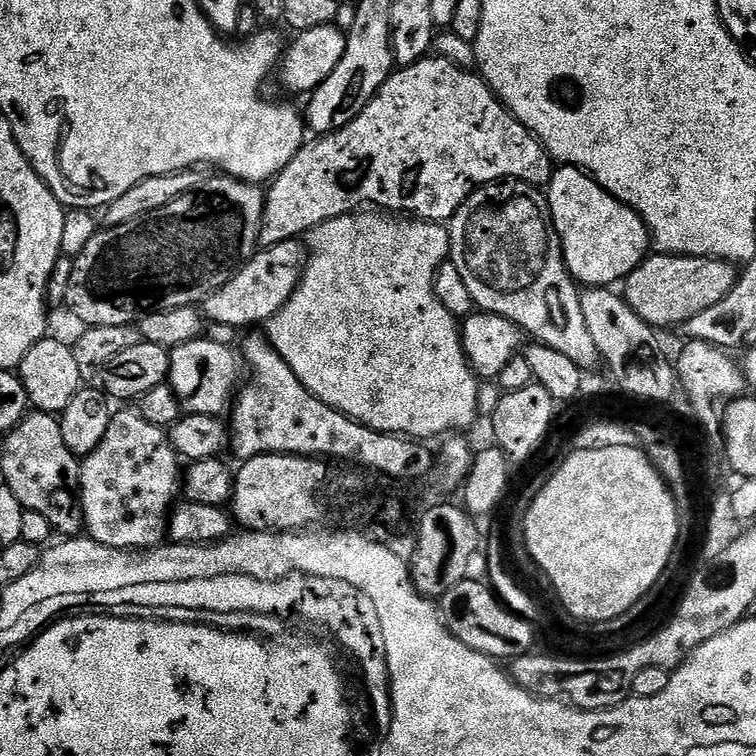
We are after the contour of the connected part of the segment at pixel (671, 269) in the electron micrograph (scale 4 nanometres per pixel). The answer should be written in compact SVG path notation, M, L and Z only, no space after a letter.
M652 254L623 281L622 295L634 314L641 316L653 328L675 329L702 314L702 310L710 310L710 306L722 302L722 298L734 290L737 275L737 265L727 260L715 260L712 256Z

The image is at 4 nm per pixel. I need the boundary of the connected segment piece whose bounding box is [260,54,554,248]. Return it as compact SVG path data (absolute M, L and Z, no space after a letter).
M429 54L424 59L414 62L409 68L393 71L392 75L388 77L388 81L374 94L374 98L366 106L366 110L362 110L362 114L358 114L358 118L354 118L354 122L350 122L336 132L312 138L316 140L309 139L304 147L298 150L298 154L294 154L294 158L290 158L288 165L274 177L266 188L264 221L260 231L260 244L264 248L272 248L275 244L303 237L322 222L330 222L339 216L349 215L365 206L375 206L377 209L387 210L392 214L407 214L418 220L448 222L451 221L452 215L460 209L462 202L466 202L466 198L470 198L473 190L484 184L496 184L499 180L520 180L524 184L533 186L547 185L548 181L552 179L554 161L548 155L548 151L540 145L536 135L530 130L526 130L526 126L522 126L522 122L518 122L518 118L514 118L512 111L497 98L492 87L479 74L475 71L467 72L462 65L455 64L454 61L447 60L444 56L436 55Z

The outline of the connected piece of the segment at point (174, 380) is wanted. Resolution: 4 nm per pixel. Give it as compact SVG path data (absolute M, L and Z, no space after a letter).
M199 338L182 342L168 353L167 383L174 390L181 409L194 416L223 417L237 395L241 361L224 344Z

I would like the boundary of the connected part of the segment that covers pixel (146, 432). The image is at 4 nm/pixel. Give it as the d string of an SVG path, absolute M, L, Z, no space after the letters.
M138 410L113 411L106 438L89 456L80 460L80 505L84 511L87 535L102 546L121 550L151 550L163 545L168 530L168 517L182 492L182 461L177 456L169 433L146 422Z

